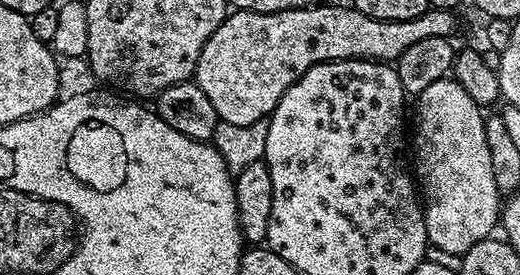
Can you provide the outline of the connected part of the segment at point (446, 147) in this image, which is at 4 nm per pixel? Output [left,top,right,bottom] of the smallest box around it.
[414,77,502,255]

